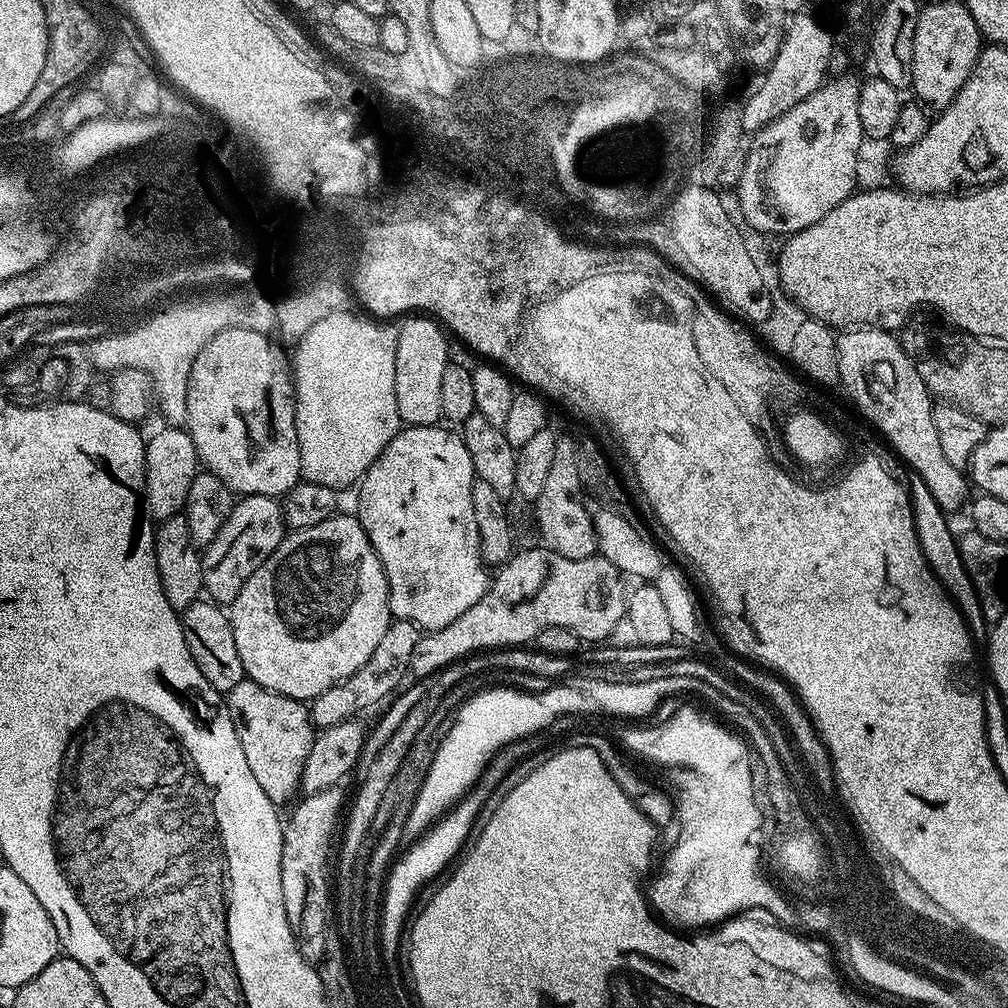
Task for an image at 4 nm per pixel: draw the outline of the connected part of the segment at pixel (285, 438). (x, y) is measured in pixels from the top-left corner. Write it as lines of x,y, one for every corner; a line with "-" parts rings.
227,328
206,342
202,354
194,358
194,366
190,370
186,430
196,447
197,461
207,471
222,478
224,485
241,497
258,495
280,498
302,479
292,369
289,357
284,357
275,346
265,333
249,328

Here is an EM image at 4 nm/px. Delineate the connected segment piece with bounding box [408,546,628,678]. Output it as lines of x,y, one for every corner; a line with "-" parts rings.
547,547
532,548
529,552
517,551
508,559
508,563
495,573
490,587
483,598
470,606
466,614
454,618
450,626
437,632
421,635
418,646
414,646
414,654
408,663
411,675
435,677
436,672
456,661
469,656
483,654
489,650
512,650
516,644
529,644
536,636
547,628
565,628
570,630
582,642
588,640
604,640
616,627
621,627
628,611
628,592
624,583
625,577
611,561
599,554
587,556
581,560
566,558
562,554

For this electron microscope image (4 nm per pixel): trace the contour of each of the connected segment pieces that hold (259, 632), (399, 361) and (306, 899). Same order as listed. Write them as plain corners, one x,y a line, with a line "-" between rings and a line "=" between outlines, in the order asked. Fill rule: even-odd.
337,514
326,522
320,522
318,526
310,526
310,530
289,531
278,546
278,550
274,550
274,554
270,554
270,558
266,558
266,562
262,562
262,566
258,566
254,574
250,574
246,586
242,586
242,594
238,594
238,598
234,598
234,602
230,605
230,619
234,630
234,643
238,646
238,658
242,658
245,677
258,686
282,694
286,698
311,702
318,694
330,690
341,680
349,680
357,670
366,666
370,654
374,654
378,642
382,642
382,634
386,634
394,617
388,605
388,579
366,530
355,515
=
420,314
403,322
405,324
399,325
396,334
394,358
394,398
398,402
398,414
405,425
414,428
440,424
444,415
442,376
446,374
450,363
445,329
435,319
=
339,787
327,788
313,796
304,796
302,804
292,812
292,817
287,817
283,825
284,837
282,838
282,902
286,906
286,918
290,922
290,930
296,935
300,944
300,953
309,961
315,961
315,956
321,955
322,948
316,944
306,944
304,940
316,940
324,932
330,918
330,904
328,908
328,884
330,888
330,876
324,873
324,867
328,864
328,847
333,847
334,837
338,832
338,825
342,820
342,809
346,804
346,796
340,793

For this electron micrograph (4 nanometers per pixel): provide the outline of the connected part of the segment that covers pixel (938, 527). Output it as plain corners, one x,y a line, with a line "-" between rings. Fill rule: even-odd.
915,475
909,477
909,497
912,501
912,515
915,518
915,532
919,536
919,544
922,546
923,554
928,565
940,580
944,589
952,597
957,607
970,616
973,625
981,625
983,616
977,602
976,591
973,590
972,579
966,574
965,564
961,560
960,549
957,537
950,534
947,515
938,506
938,502
931,497
930,490
926,484
-
972,613
972,616
971,616

